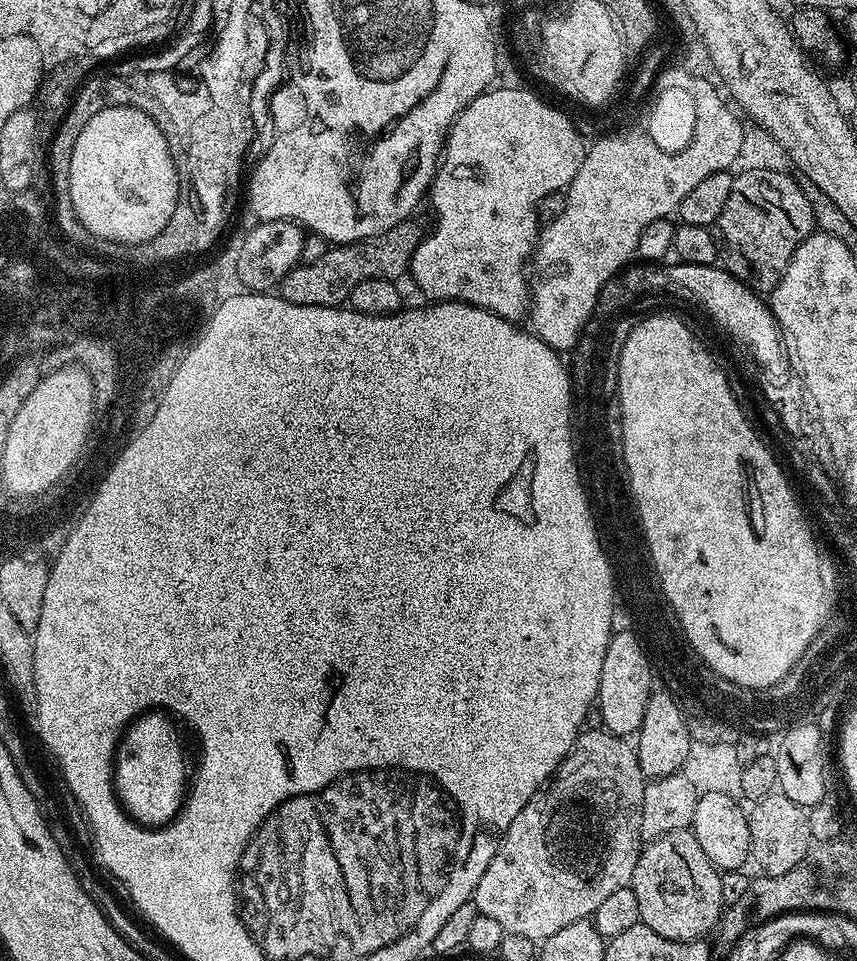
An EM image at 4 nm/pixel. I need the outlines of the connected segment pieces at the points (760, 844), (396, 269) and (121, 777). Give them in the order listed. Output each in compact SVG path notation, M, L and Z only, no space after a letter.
M779 790L759 797L751 805L748 812L748 825L750 826L751 859L761 873L765 876L782 875L802 860L807 851L813 846L813 839L808 821L809 809L798 806L798 802L790 802Z
M407 220L392 227L383 236L374 240L362 240L358 243L335 245L327 249L320 259L314 263L300 263L292 268L284 277L288 279L288 284L282 280L279 283L280 295L284 300L294 302L295 305L326 305L328 307L339 307L343 305L358 282L369 280L370 278L382 278L393 282L399 281L400 277L407 275L411 267L413 250L417 248L423 239L424 230L414 223L414 220Z
M149 710L136 717L124 733L114 757L114 783L116 794L124 811L138 824L158 828L169 824L176 818L186 799L186 780L184 784L184 752L180 749L180 736L172 725L173 717L160 710Z

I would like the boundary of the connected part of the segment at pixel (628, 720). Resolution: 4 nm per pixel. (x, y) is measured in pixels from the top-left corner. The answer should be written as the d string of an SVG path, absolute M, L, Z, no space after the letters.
M618 637L610 642L611 648L602 658L602 678L600 679L600 695L598 697L598 712L604 718L603 727L613 732L615 736L631 737L639 732L642 726L642 714L646 714L646 702L652 697L654 685L654 664L644 658L639 658L641 639Z

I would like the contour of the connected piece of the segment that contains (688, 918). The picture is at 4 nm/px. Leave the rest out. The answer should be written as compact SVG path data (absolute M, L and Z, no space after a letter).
M691 829L671 831L649 841L640 851L630 886L638 901L641 923L660 937L672 941L697 940L709 935L708 932L715 926L725 903L723 877L707 858Z

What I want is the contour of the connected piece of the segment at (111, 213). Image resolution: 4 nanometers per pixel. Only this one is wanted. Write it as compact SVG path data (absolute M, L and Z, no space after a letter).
M128 105L106 106L98 110L98 114L94 114L94 118L90 118L90 122L86 122L86 127L76 136L70 154L70 202L82 226L91 229L99 238L128 245L153 239L170 221L181 197L179 176L166 138L154 118L142 109Z

